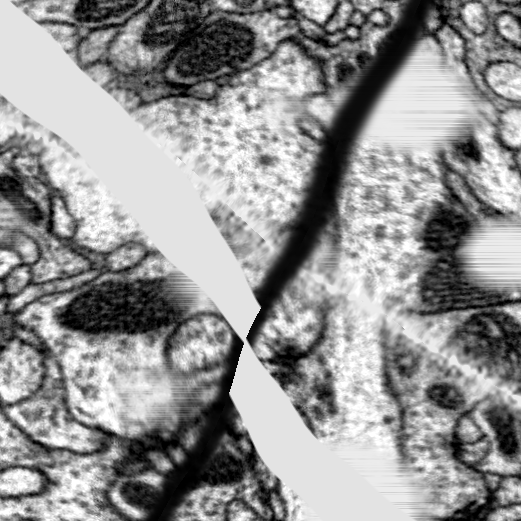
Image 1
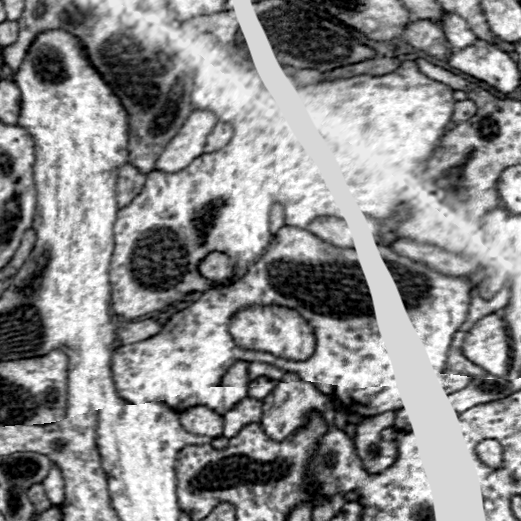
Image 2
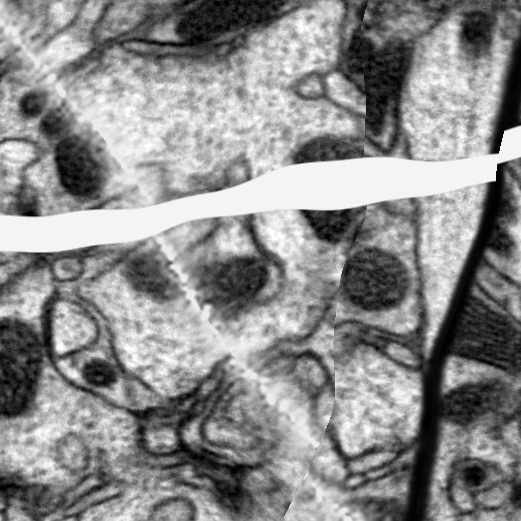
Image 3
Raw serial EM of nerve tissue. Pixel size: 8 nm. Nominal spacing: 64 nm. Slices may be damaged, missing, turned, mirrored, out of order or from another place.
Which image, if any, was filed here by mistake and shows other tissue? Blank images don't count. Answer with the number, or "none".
none

